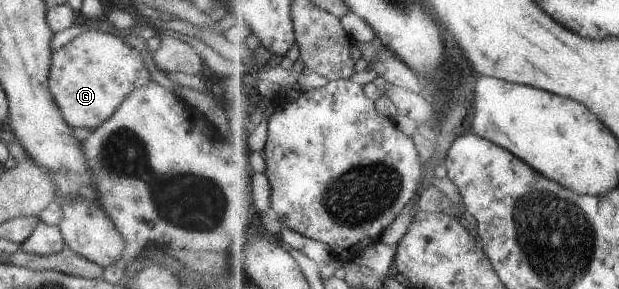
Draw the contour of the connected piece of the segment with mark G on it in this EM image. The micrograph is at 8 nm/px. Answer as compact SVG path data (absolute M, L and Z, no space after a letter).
M92 24L89 31L83 31L51 53L46 85L61 118L64 118L70 127L79 126L91 131L111 116L130 90L148 81L151 81L149 70L145 67L139 51L123 42L117 34L108 32L102 26L96 29Z

